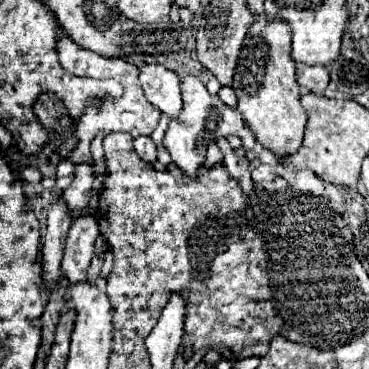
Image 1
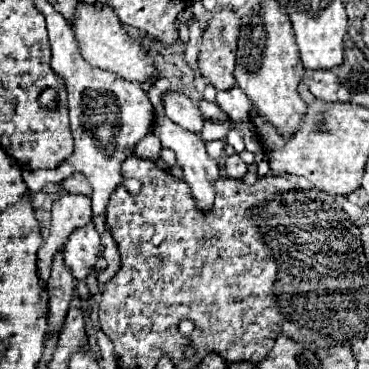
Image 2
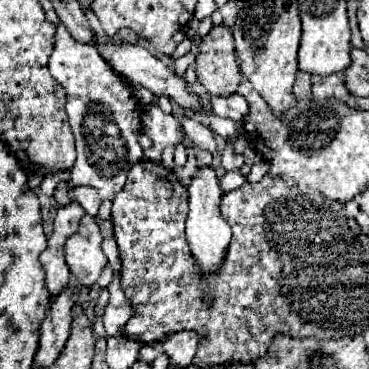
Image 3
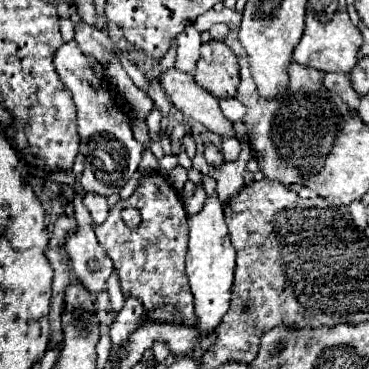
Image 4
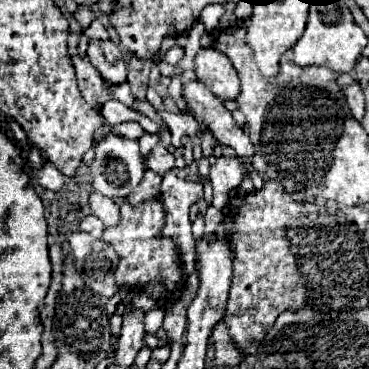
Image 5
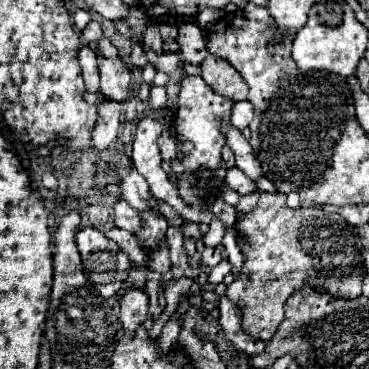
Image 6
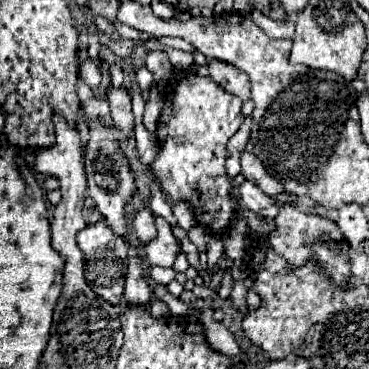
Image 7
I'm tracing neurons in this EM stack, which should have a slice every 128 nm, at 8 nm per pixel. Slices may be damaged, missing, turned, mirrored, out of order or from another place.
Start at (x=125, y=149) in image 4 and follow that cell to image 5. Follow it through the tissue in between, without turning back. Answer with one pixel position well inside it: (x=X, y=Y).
(x=118, y=170)

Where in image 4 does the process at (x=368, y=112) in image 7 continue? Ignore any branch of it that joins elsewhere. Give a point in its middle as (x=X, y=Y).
(x=341, y=83)

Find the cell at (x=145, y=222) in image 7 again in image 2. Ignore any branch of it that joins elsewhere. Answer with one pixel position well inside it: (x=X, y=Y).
(x=77, y=185)

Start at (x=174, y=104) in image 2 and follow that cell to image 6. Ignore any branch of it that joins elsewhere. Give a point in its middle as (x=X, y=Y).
(x=236, y=180)

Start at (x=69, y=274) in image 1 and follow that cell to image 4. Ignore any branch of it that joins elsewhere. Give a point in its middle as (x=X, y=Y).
(x=90, y=262)

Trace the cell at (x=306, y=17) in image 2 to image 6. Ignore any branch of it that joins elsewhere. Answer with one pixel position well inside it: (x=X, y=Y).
(x=332, y=40)

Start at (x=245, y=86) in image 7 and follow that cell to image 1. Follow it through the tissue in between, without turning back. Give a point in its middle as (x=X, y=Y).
(x=219, y=43)

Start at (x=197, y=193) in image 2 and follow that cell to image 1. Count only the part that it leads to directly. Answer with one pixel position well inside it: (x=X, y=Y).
(x=205, y=118)

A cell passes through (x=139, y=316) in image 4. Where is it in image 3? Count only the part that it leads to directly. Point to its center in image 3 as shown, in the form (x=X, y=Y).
(x=119, y=311)

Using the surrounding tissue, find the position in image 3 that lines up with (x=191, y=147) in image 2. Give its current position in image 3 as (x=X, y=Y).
(x=191, y=147)

